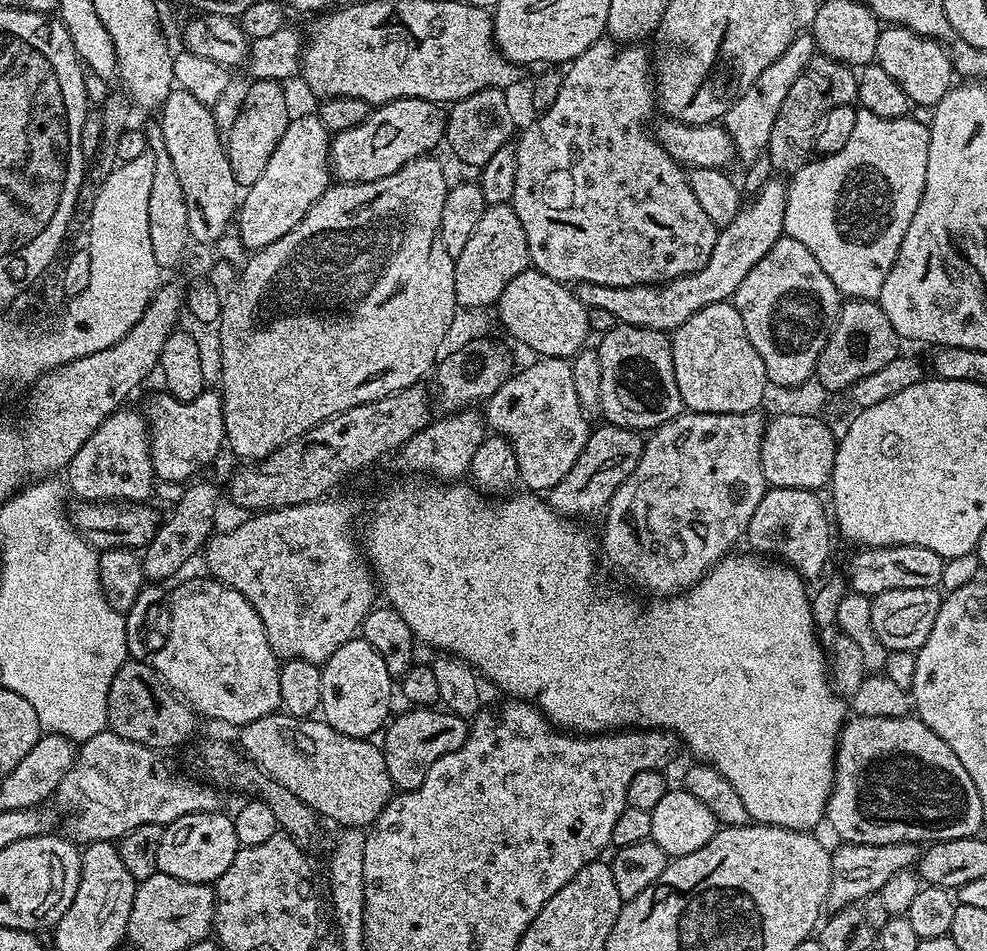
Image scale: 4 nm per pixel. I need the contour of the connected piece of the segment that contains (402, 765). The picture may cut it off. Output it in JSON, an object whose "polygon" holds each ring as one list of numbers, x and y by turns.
{"polygon":[[412,706,400,717,393,719,383,729,382,751,386,758,386,770,390,774,393,785,400,792,409,792,422,786,422,778,426,778,426,770,442,758,442,754,450,754,468,740,469,721,453,712,439,710,432,706]]}

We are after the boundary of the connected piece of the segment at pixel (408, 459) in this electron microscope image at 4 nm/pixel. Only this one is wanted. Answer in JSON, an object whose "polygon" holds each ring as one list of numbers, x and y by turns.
{"polygon":[[461,410,450,412,439,417,441,420,433,419,414,438,410,438,398,450,398,457,408,468,413,468,413,473,427,474,441,482,454,482,460,476,469,471,474,458,474,450,482,446,486,435,486,420,476,410]]}

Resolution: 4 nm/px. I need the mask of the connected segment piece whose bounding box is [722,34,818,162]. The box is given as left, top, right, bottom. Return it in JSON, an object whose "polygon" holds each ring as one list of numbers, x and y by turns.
{"polygon":[[810,34,794,38,794,42,786,46,786,51,777,60,770,62,770,66,766,66,762,74,758,74,754,86,750,86,750,90,746,90,746,94,742,94,742,98,738,98,734,106,730,106,730,110,722,118,722,123,730,134,739,159,750,162,754,158,765,155,770,142,770,130,774,130,774,118,778,118,778,109,782,106,786,93,790,90,790,86,794,86,798,74,806,70,806,66,817,52,816,43]]}

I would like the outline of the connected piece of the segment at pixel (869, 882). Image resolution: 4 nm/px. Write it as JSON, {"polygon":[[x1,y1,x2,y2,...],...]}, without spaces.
{"polygon":[[841,843,840,848,832,852,831,860,831,888,828,895,827,907,835,910,847,908,861,903,867,896,879,893,882,886,886,884,891,875,896,874,900,869,913,867,920,858,921,847,912,843,892,844,849,844]]}

